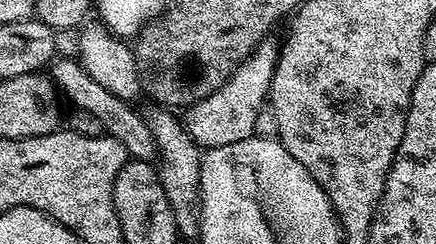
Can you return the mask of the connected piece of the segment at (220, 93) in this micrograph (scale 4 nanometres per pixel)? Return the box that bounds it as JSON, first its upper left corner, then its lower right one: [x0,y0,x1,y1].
[185,40,280,148]

